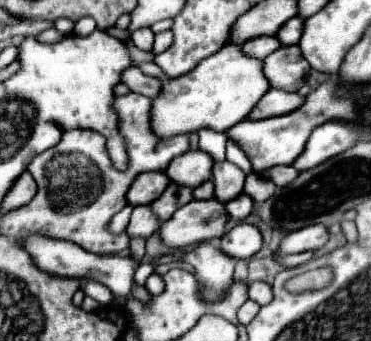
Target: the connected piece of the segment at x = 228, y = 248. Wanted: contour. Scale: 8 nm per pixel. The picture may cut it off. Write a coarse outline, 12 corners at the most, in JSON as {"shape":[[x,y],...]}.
{"shape":[[238,223],[218,241],[222,253],[248,259],[262,247],[254,225]]}

